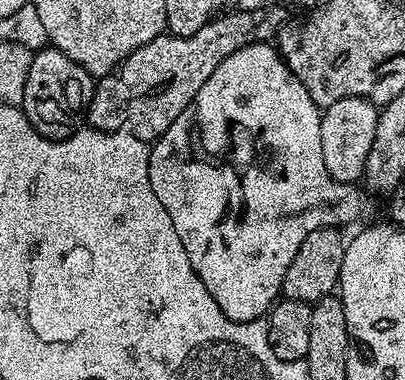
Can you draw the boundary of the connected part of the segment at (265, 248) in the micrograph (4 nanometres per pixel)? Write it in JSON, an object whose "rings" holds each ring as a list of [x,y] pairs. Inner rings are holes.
{"rings":[[[255,42],[236,50],[226,57],[212,76],[204,82],[199,92],[182,114],[168,128],[167,132],[155,140],[150,149],[148,162],[148,178],[152,182],[152,190],[160,198],[160,206],[168,210],[168,218],[176,226],[176,234],[180,234],[180,242],[184,246],[184,254],[188,254],[192,270],[206,284],[208,294],[222,308],[222,312],[230,320],[248,322],[261,320],[264,310],[274,307],[282,290],[282,276],[286,275],[288,266],[293,262],[300,244],[315,228],[338,228],[334,214],[338,214],[338,182],[329,179],[324,166],[324,154],[320,146],[320,108],[317,108],[315,97],[297,80],[296,74],[286,65],[277,47],[270,42]]]}

